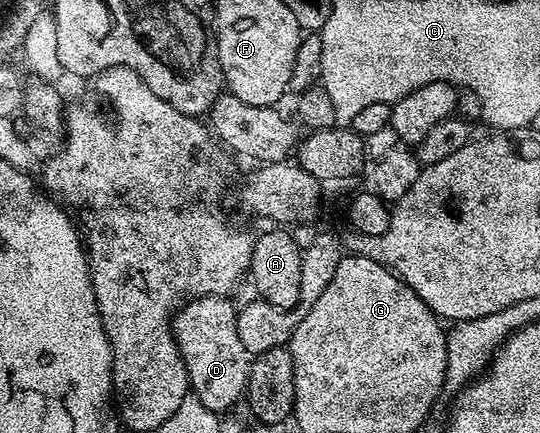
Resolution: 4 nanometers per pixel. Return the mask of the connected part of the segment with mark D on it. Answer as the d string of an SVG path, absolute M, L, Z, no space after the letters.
M206 294L204 298L194 298L191 302L186 302L177 311L173 319L173 329L175 331L175 343L185 360L187 369L187 380L190 393L195 394L206 408L212 410L216 415L222 415L228 411L235 403L244 397L247 389L247 372L249 369L249 355L245 345L241 344L241 339L237 332L237 306L231 303L232 299L227 296L217 294Z

